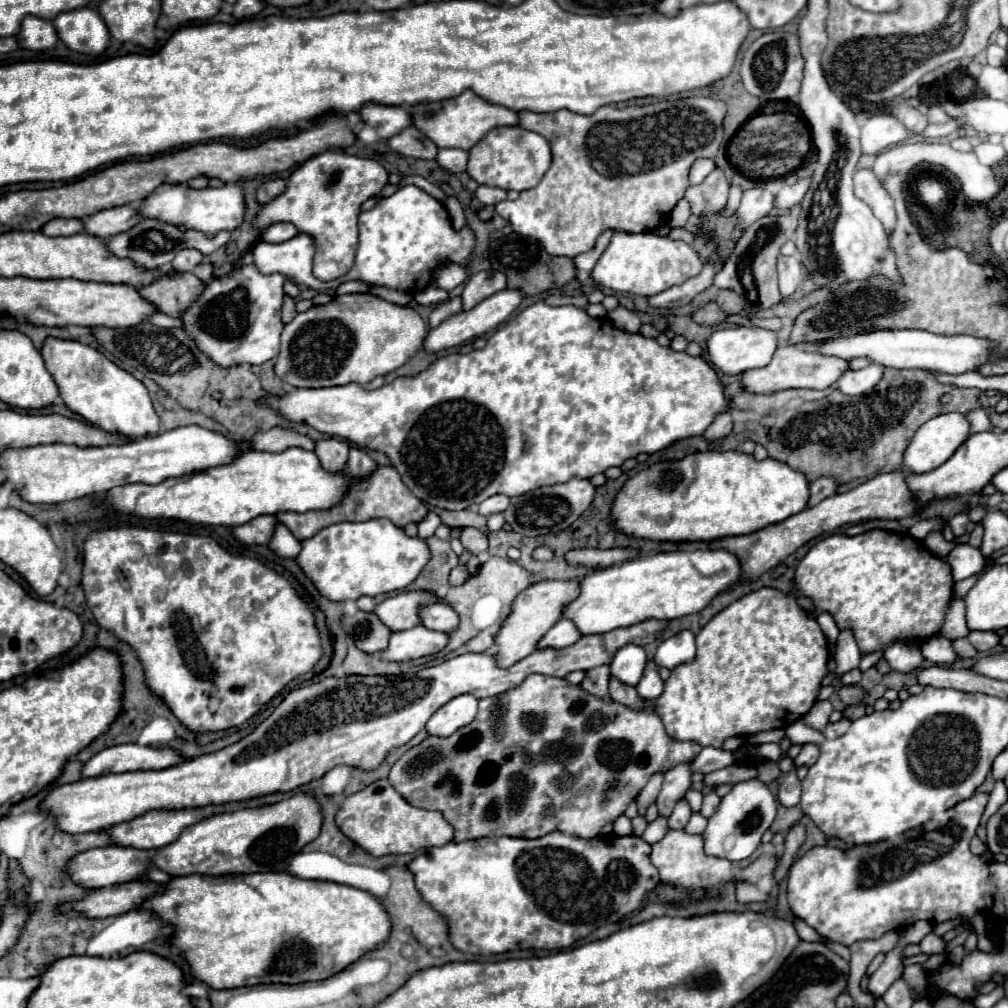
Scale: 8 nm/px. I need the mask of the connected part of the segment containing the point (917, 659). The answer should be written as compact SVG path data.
M893 644L891 648L885 650L883 660L887 660L887 664L895 672L907 674L907 672L915 672L923 664L925 658L923 658L919 648L911 648L911 646L905 646L905 644Z

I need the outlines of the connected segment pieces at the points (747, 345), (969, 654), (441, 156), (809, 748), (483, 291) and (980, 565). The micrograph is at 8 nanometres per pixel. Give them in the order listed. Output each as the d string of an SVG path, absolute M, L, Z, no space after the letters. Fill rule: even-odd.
M737 326L717 330L709 338L709 358L713 366L725 374L741 374L751 368L763 368L771 362L771 356L779 344L779 332L761 326Z
M959 638L959 640L955 640L953 644L955 644L957 652L959 652L963 658L973 658L973 656L977 656L977 650L975 650L965 638Z
M443 148L437 154L437 162L441 168L445 168L449 172L463 172L467 168L469 154L465 150L457 150L457 148Z
M805 744L799 752L799 756L795 758L797 766L813 766L819 758L819 746L817 744Z
M483 270L469 278L463 290L463 308L471 310L485 298L507 288L507 278L499 270Z
M957 542L953 550L947 556L947 562L953 568L953 578L955 582L969 578L973 574L979 574L985 570L985 556L981 554L979 548L973 548L965 542Z

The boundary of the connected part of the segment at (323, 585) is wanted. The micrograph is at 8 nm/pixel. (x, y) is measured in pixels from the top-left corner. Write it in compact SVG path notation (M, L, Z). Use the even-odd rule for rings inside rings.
M387 518L339 522L323 528L309 540L303 540L303 550L297 556L297 562L325 598L357 600L361 596L403 590L415 582L429 562L429 546L423 538L407 536L403 528L393 526Z

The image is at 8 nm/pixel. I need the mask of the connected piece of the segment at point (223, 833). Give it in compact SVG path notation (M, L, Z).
M297 792L277 804L259 808L243 808L237 812L209 816L181 832L181 836L159 850L155 850L153 864L171 876L209 874L251 874L251 872L281 872L303 846L313 842L321 832L323 812L321 804L309 792Z

